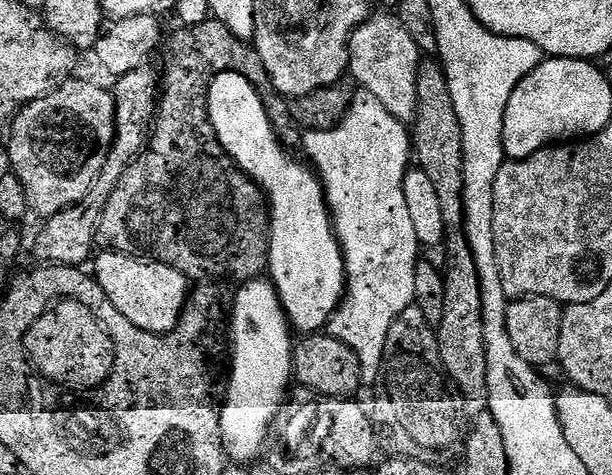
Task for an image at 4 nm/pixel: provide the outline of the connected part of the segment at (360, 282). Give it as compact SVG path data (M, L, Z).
M361 88L354 93L353 103L349 105L345 119L330 130L308 131L303 138L304 146L304 157L311 163L325 190L329 217L333 219L333 231L337 233L337 242L345 256L345 292L341 305L329 318L327 333L347 344L351 352L355 352L361 362L361 381L369 384L378 381L391 324L395 324L399 312L414 305L419 243L415 227L411 224L411 215L407 212L407 196L403 196L405 171L411 166L411 134L406 123L391 116L391 112L387 112L387 108L383 108L375 96Z

